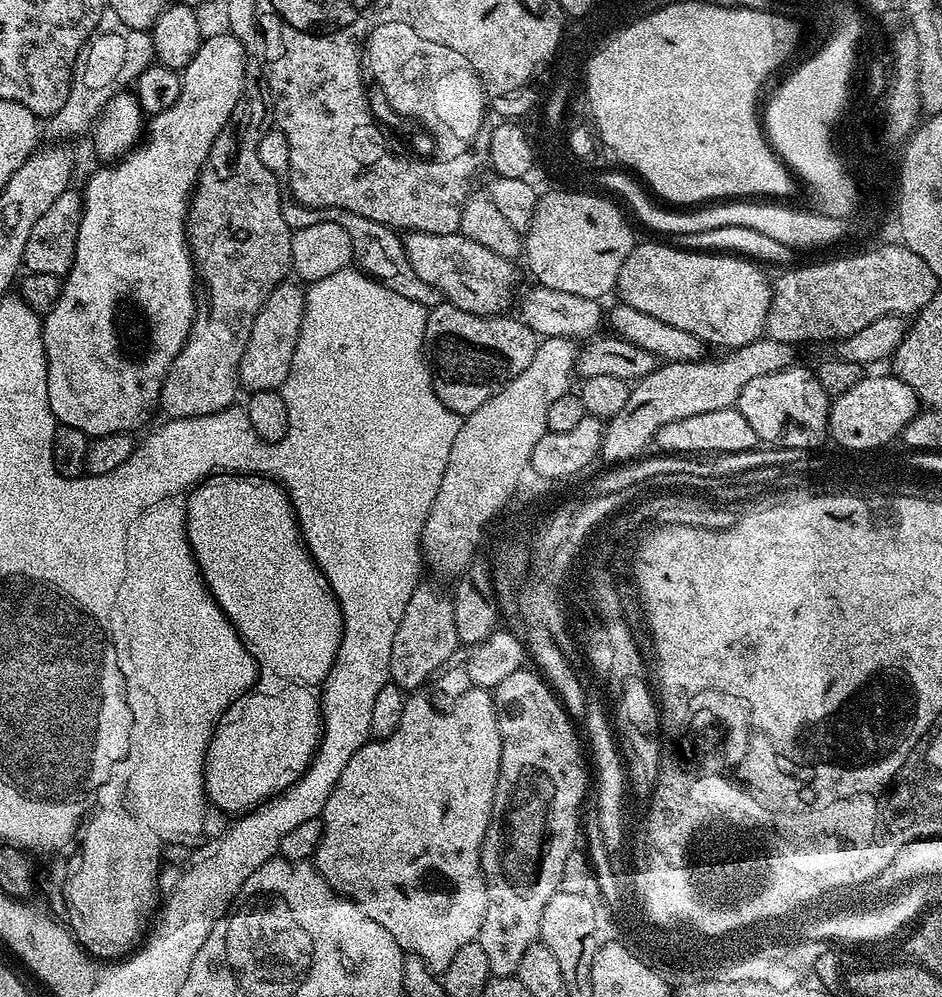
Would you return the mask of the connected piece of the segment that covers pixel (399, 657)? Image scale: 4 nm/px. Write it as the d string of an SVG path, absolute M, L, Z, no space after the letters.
M421 582L414 594L410 594L410 602L406 602L406 614L402 614L402 622L398 622L398 634L394 634L394 650L390 650L391 683L405 690L423 689L449 663L447 660L455 654L460 644L458 630L454 626L452 599L453 597L444 593L438 585L428 582Z

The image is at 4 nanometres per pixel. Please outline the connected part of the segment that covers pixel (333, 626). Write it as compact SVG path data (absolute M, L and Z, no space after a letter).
M216 478L211 482L201 483L193 487L188 495L188 544L192 548L192 555L196 557L196 564L200 567L200 574L204 578L204 583L208 585L208 591L218 602L218 606L226 614L226 618L234 625L239 632L244 632L249 643L256 648L257 655L265 659L273 671L280 672L300 682L310 682L311 680L323 680L330 674L330 670L336 661L336 655L340 649L340 643L344 637L344 615L340 609L339 602L336 601L334 590L328 584L328 579L324 577L324 572L312 559L311 552L308 551L300 531L299 523L291 522L294 516L293 509L289 507L290 501L287 492L279 483L267 478Z

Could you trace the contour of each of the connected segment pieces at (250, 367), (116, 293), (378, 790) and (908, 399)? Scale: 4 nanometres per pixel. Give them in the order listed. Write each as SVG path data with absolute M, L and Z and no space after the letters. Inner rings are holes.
M299 283L296 284L279 284L254 318L254 326L250 330L250 338L246 342L239 367L239 383L243 387L245 384L249 393L280 390L290 372L291 359L294 358L300 327L304 321L305 289Z
M231 34L212 36L201 39L198 54L182 69L182 90L178 94L178 102L170 106L170 110L162 110L162 114L151 117L146 124L147 139L132 149L126 156L115 162L105 163L88 180L88 185L82 188L84 197L84 212L80 215L80 229L76 243L76 257L72 268L60 289L58 302L43 317L44 353L48 359L48 397L50 410L61 425L77 428L89 438L114 434L115 432L135 433L148 420L148 412L157 411L160 402L160 391L164 385L164 376L170 370L174 358L188 341L192 325L197 319L196 288L198 292L198 273L192 262L192 251L188 248L188 206L196 187L196 179L204 168L206 158L214 146L214 138L226 126L234 106L244 89L244 71L246 70L246 53L242 42Z
M473 686L447 711L437 711L427 695L409 695L404 701L402 722L398 730L394 730L394 734L383 738L369 739L368 743L362 745L354 754L354 758L346 762L346 770L342 770L342 778L338 778L322 813L324 829L322 830L322 842L314 857L316 869L323 874L324 880L332 889L339 892L341 896L347 896L362 911L370 914L370 918L374 918L378 926L386 926L390 938L394 938L394 942L398 942L398 946L404 949L407 955L422 958L422 962L426 962L428 969L437 974L447 972L458 950L462 950L462 946L473 943L479 937L482 930L482 918L486 918L488 884L484 881L484 867L480 864L480 851L484 849L484 839L488 837L488 827L494 819L492 803L496 801L496 787L503 749L504 739L500 736L498 709L493 693L489 689Z
M894 374L888 376L865 375L856 386L850 386L831 401L828 410L828 435L837 440L841 449L846 446L869 448L873 442L888 440L892 432L903 433L904 427L916 417L918 401L909 384Z

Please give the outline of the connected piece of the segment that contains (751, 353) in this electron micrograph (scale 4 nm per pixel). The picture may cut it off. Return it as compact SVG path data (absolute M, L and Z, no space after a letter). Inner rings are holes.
M765 334L753 344L721 355L724 356L721 360L705 358L694 362L661 363L649 376L643 376L631 385L626 406L622 406L622 410L618 410L618 414L614 414L612 419L607 421L599 459L605 460L605 465L615 466L643 457L648 452L648 444L650 448L655 441L656 432L662 426L666 426L666 422L678 422L678 418L690 418L694 414L710 414L710 410L726 410L733 407L742 394L742 389L750 383L750 378L759 378L761 374L774 374L783 368L793 367L797 363L796 352L797 349L793 345L783 344Z

